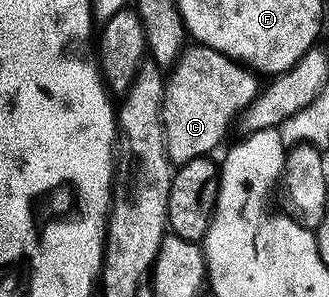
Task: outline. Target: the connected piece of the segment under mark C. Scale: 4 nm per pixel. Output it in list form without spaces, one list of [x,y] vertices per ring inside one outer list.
[[[225,53],[215,54],[218,55],[214,58],[214,70],[210,66],[202,66],[198,58],[186,56],[181,59],[180,66],[190,70],[190,79],[182,90],[182,98],[176,99],[174,106],[167,105],[162,116],[167,141],[166,154],[175,167],[213,155],[213,150],[225,140],[226,129],[234,114],[241,115],[258,99],[260,85],[253,74],[255,71],[245,70],[240,63],[225,58],[230,57]]]

